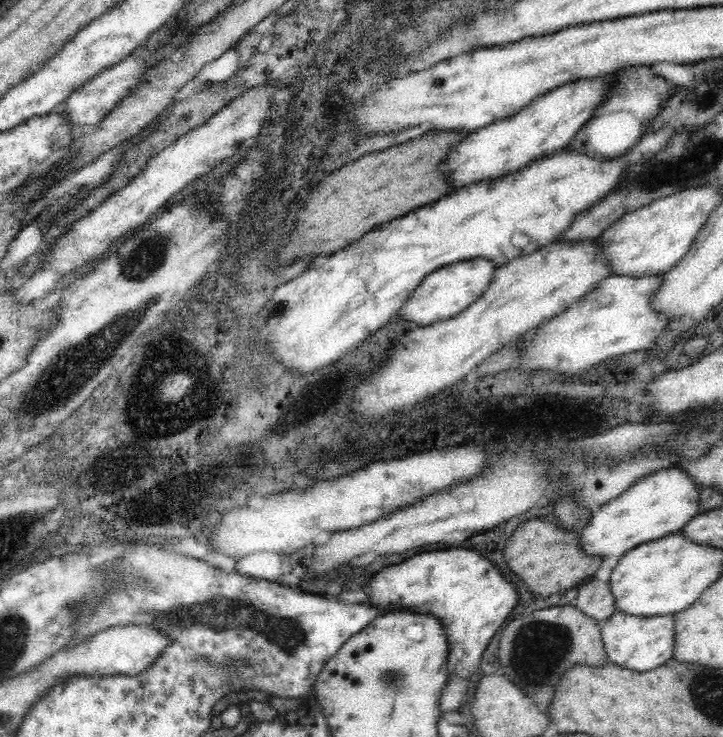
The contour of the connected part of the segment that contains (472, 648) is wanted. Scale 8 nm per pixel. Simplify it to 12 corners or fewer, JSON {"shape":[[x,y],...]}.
{"shape":[[466,548],[418,554],[366,586],[375,608],[443,625],[442,716],[460,708],[516,586]]}

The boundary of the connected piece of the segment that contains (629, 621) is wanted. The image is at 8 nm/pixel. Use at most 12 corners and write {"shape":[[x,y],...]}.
{"shape":[[616,611],[601,627],[609,662],[634,672],[673,659],[673,615]]}

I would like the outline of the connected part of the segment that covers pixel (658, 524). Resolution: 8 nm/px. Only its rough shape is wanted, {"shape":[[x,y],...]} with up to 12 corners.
{"shape":[[679,467],[635,481],[579,532],[587,556],[620,558],[700,514]]}

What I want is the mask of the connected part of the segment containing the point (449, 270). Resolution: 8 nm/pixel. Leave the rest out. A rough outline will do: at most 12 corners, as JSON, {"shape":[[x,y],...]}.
{"shape":[[487,258],[427,274],[399,311],[423,327],[484,294],[498,268]]}

